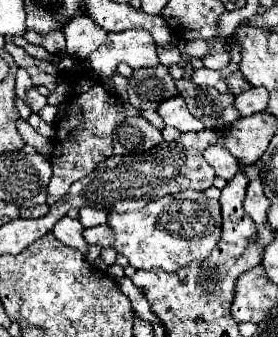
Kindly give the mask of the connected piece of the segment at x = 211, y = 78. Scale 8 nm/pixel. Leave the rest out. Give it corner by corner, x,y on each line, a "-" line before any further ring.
230,39
230,65
220,69
220,71
208,71
208,69
198,69
194,71
192,75
192,81
200,87
214,87
216,91
220,93
230,93
228,85
224,83
228,79
228,75
232,75
234,71
238,71
238,61
240,61
240,49
236,45
232,45
232,39

